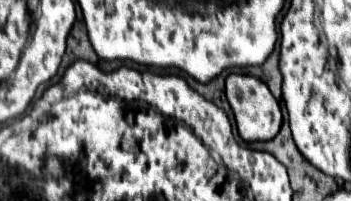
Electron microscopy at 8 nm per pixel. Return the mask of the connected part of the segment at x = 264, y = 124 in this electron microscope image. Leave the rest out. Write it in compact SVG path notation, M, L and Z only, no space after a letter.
M232 73L226 79L226 97L234 111L238 133L246 143L270 141L276 137L276 133L280 131L280 125L282 125L282 111L280 111L278 101L266 87L266 83L262 83L256 77L250 77L250 75L234 75Z

